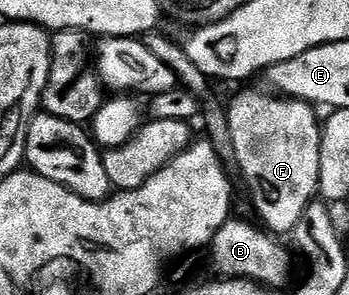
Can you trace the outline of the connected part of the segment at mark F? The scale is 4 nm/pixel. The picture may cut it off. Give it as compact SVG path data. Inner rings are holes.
M247 89L237 94L226 110L231 145L235 148L234 160L239 161L251 188L255 209L259 212L258 220L272 234L283 235L279 233L294 230L304 220L303 212L319 188L321 121L315 118L316 110L308 102L266 92Z

